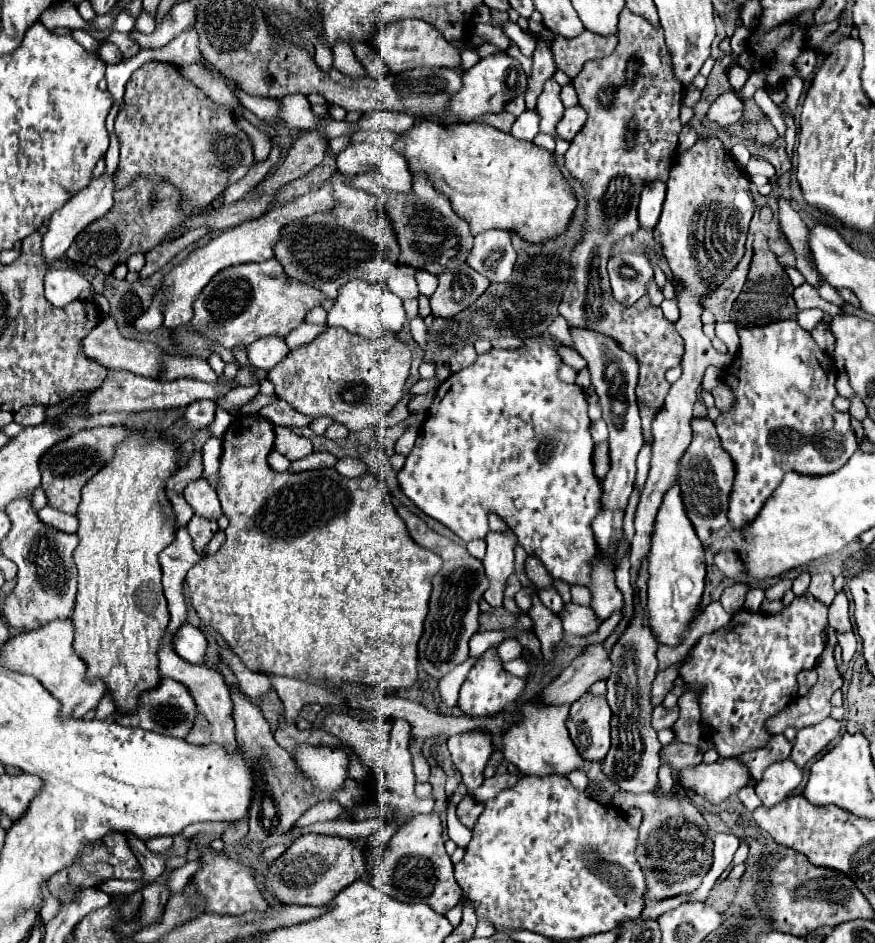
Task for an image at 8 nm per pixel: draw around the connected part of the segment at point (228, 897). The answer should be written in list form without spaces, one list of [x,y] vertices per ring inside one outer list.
[[[204,853],[202,861],[204,861],[204,867],[194,875],[194,881],[196,881],[200,895],[206,897],[208,913],[246,913],[250,909],[268,907],[268,901],[262,897],[262,891],[256,885],[250,867],[226,855],[214,855],[214,853]]]

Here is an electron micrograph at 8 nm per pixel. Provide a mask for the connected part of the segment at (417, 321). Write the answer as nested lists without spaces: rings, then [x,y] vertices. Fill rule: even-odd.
[[[416,315],[412,321],[410,321],[410,333],[414,337],[414,341],[424,347],[426,345],[426,323],[424,323],[424,317],[422,315]]]

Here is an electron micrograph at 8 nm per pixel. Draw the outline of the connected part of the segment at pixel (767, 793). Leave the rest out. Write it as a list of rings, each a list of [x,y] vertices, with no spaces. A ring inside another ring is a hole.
[[[784,759],[764,771],[760,783],[756,783],[756,795],[764,807],[774,807],[784,801],[800,785],[800,781],[802,769],[796,767],[792,759]]]

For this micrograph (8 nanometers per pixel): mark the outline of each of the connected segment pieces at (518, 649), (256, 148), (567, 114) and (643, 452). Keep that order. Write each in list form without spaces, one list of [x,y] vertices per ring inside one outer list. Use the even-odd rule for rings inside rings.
[[[515,638],[504,640],[497,648],[498,655],[502,662],[507,662],[519,657],[523,652],[523,647]]]
[[[244,117],[238,118],[236,123],[250,138],[256,161],[264,161],[272,148],[272,145],[270,145],[271,138],[266,133],[262,133],[260,129],[256,129]]]
[[[574,105],[574,107],[568,107],[564,111],[564,117],[562,121],[558,123],[558,135],[572,141],[572,137],[584,127],[584,121],[586,121],[586,113],[584,113],[584,107],[582,105]]]
[[[646,441],[638,453],[638,473],[636,473],[636,485],[638,489],[642,491],[644,487],[644,481],[646,481],[646,475],[648,475],[648,469],[650,469],[650,453],[652,451],[652,443]]]

